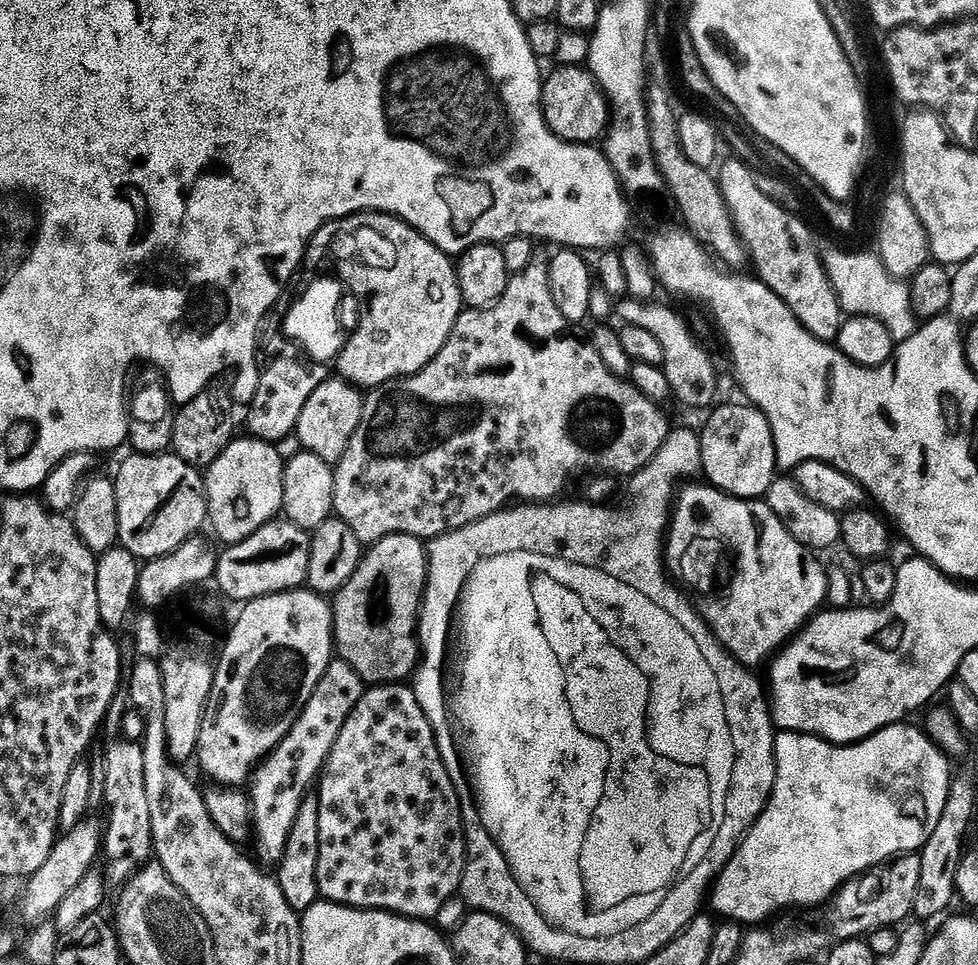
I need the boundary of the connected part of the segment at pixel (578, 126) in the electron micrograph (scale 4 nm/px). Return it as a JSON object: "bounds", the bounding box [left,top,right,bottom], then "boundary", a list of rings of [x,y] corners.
{"bounds":[540,66,610,145],"boundary":[[[560,66],[547,73],[540,95],[548,129],[572,144],[595,145],[610,127],[610,103],[599,82],[584,66]]]}

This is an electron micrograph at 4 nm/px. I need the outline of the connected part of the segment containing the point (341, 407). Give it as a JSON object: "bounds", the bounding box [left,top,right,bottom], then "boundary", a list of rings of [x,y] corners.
{"bounds":[294,378,366,465],"boundary":[[[329,378],[310,394],[310,402],[306,402],[302,410],[302,418],[298,418],[298,426],[294,433],[300,439],[299,447],[306,452],[318,454],[330,465],[337,465],[346,454],[358,426],[362,422],[362,410],[366,396],[356,385],[339,378]]]}

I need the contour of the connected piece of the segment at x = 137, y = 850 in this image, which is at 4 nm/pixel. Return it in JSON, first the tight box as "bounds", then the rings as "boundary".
{"bounds":[102,686,154,888],"boundary":[[[126,686],[116,692],[102,729],[106,738],[106,797],[110,814],[104,828],[104,860],[108,862],[104,873],[107,883],[117,888],[129,882],[133,874],[151,861],[154,854],[152,826],[150,824],[150,802],[146,795],[144,776],[144,754],[139,741],[132,742],[123,736],[126,714],[131,711],[131,694]]]}

